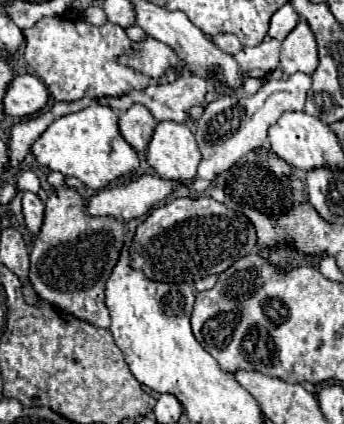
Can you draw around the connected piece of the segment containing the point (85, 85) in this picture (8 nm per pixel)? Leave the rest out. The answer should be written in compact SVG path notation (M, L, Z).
M43 17L31 29L23 31L27 47L25 61L35 71L35 75L47 85L53 101L79 101L83 97L103 99L103 97L123 97L131 91L143 91L151 85L173 83L179 75L179 67L171 67L163 77L149 77L133 67L121 65L117 59L121 55L133 53L133 41L127 33L111 23L95 27L87 21L69 21L63 17Z

